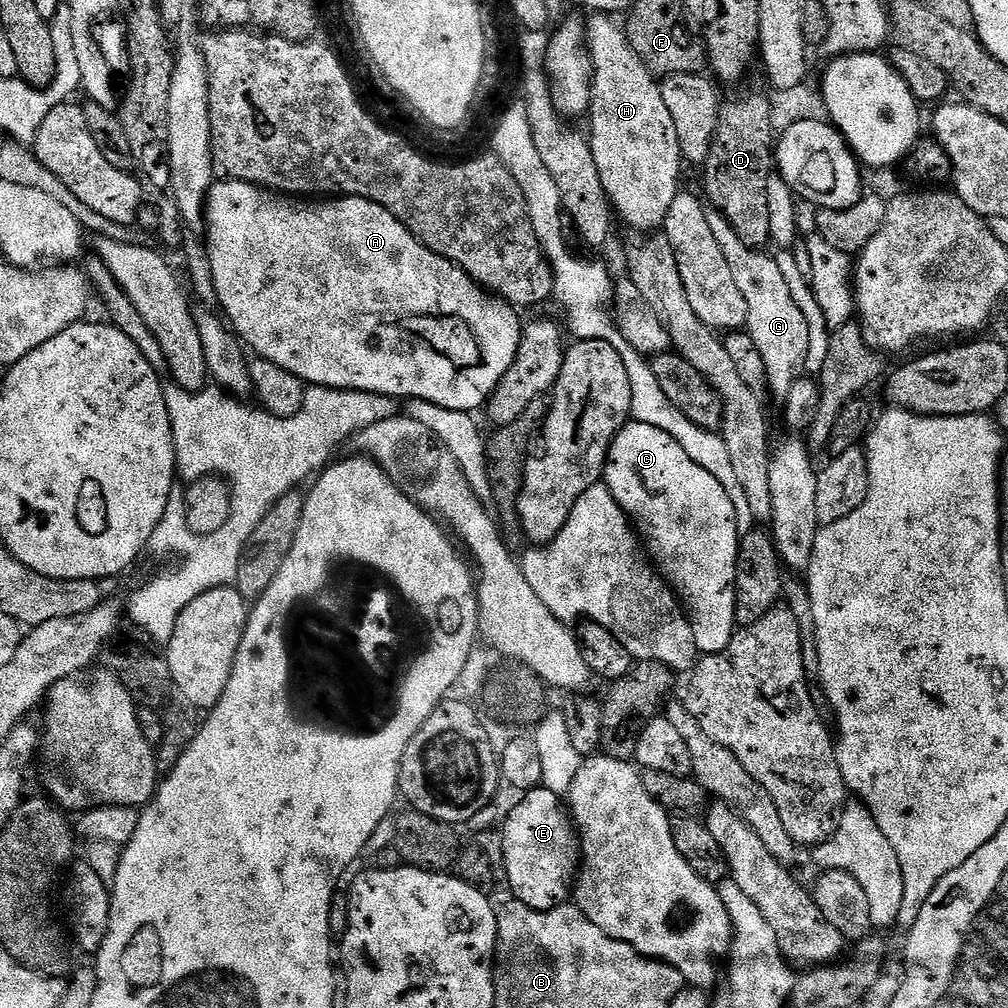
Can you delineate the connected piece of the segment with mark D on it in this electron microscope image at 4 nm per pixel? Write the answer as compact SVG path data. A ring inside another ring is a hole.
M744 92L737 100L725 99L721 103L720 125L716 127L712 149L709 150L708 159L702 165L702 171L704 171L705 192L703 195L707 203L725 216L734 226L738 236L742 238L742 242L746 242L746 246L763 249L764 243L772 240L768 183L774 175L774 133L770 124L770 102L764 92L763 94Z

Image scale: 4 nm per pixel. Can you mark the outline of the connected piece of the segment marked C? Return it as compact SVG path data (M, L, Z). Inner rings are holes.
M635 422L625 424L624 429L614 438L608 451L608 460L604 463L602 480L634 525L643 547L650 553L656 571L664 577L688 613L697 653L726 650L738 631L736 559L742 533L736 529L734 502L730 502L730 494L726 494L722 482L698 466L698 462L694 462L694 458L690 458L690 454L686 454L686 450L682 450L674 438L670 438L670 434L654 426Z

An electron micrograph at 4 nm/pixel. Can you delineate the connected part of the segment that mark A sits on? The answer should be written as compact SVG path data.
M221 179L213 183L212 189L208 191L207 232L208 257L214 274L214 290L219 311L226 317L232 331L251 351L252 348L256 351L255 355L259 359L274 362L274 366L282 366L282 370L290 370L290 374L304 381L305 385L377 392L383 396L408 400L425 399L426 402L436 403L446 410L472 414L476 412L475 408L483 409L487 405L498 382L502 382L506 370L510 370L518 354L522 331L521 313L501 296L481 288L470 278L470 274L463 272L454 262L442 258L437 252L427 248L421 240L414 238L414 234L410 234L410 230L406 230L406 226L402 226L402 222L398 222L398 218L394 218L390 210L366 198L297 198L241 180Z

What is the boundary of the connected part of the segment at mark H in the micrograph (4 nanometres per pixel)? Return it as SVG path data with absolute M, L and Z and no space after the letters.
M592 14L586 20L586 43L592 56L590 143L615 215L619 219L621 216L637 233L652 234L663 229L664 219L681 187L678 133L674 131L674 118L670 118L666 102L662 102L657 77L632 49L627 31L615 22L605 14Z

